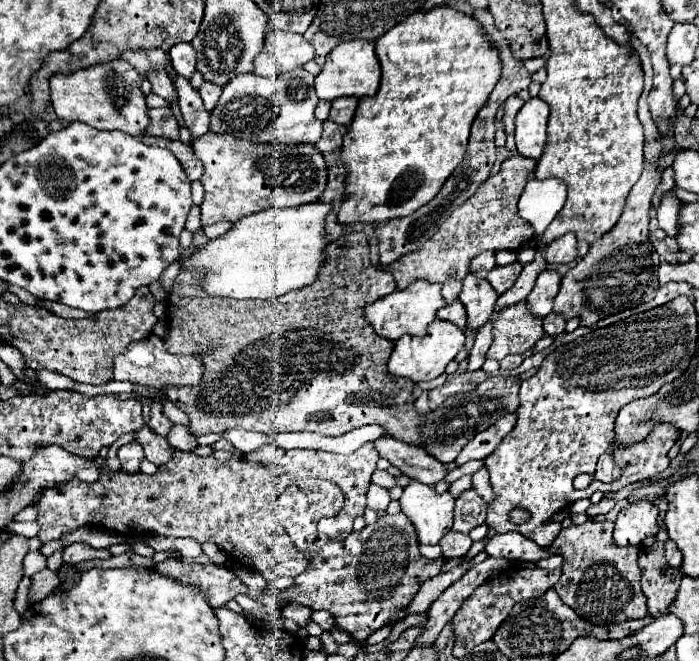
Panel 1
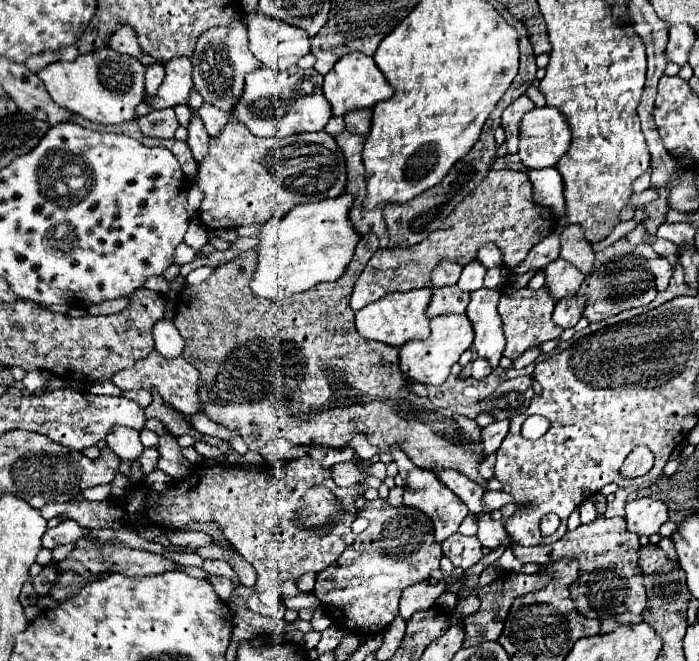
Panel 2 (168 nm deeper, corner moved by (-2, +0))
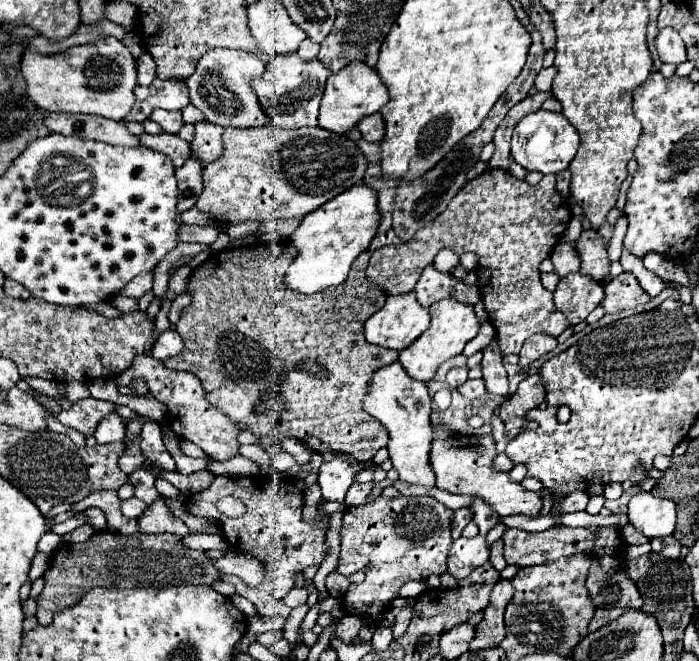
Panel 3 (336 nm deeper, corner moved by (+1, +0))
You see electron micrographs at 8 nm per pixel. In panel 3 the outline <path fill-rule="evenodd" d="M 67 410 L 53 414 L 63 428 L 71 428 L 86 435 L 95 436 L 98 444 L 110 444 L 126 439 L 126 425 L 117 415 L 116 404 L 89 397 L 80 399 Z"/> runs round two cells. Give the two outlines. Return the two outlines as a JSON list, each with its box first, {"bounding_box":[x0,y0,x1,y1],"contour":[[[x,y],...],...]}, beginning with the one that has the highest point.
[{"bounding_box":[53,397,116,437],"contour":[[[92,397],[77,400],[72,405],[69,410],[61,409],[57,414],[53,415],[57,420],[60,420],[63,428],[74,429],[82,437],[93,435],[100,420],[116,409],[116,404]]]},{"bounding_box":[93,411,126,444],"contour":[[[116,411],[110,412],[108,416],[100,420],[93,434],[98,444],[110,444],[116,441],[124,441],[126,439],[126,425],[124,421],[117,415]]]}]

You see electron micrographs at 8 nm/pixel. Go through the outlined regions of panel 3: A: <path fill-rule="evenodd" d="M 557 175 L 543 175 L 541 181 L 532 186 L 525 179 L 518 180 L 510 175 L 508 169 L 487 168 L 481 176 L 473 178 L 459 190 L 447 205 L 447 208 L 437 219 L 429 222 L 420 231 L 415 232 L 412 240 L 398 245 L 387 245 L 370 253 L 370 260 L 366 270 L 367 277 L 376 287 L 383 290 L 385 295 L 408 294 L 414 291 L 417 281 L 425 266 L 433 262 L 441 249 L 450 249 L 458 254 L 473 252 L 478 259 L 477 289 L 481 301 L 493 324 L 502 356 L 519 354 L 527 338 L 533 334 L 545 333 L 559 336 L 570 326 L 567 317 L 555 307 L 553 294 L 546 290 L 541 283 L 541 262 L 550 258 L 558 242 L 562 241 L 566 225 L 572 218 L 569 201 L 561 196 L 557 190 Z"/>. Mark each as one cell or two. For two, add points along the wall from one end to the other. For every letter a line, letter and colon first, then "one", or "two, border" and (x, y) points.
A: one

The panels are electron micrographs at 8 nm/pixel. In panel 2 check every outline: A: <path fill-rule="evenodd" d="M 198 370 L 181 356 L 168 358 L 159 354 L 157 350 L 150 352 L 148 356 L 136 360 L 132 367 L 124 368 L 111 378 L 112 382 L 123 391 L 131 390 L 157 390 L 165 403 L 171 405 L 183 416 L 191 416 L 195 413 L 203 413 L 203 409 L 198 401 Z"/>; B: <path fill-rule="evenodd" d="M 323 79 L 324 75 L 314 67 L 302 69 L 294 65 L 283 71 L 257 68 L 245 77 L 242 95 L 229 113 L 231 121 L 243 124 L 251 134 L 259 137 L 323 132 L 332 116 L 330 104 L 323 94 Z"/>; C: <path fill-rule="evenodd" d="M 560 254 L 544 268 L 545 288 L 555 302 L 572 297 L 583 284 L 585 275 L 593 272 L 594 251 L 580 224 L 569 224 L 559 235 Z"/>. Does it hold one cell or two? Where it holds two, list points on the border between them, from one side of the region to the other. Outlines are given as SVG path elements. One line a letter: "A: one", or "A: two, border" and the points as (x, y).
A: one
B: one
C: two, border (559, 257), (569, 261), (585, 274)

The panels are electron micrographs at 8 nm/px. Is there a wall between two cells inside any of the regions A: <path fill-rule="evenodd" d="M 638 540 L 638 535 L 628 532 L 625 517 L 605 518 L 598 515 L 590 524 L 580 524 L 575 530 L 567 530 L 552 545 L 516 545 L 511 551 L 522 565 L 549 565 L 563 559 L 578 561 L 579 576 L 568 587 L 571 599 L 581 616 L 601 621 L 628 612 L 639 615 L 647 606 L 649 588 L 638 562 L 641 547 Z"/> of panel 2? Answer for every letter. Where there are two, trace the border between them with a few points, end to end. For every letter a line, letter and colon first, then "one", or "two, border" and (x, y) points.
A: one

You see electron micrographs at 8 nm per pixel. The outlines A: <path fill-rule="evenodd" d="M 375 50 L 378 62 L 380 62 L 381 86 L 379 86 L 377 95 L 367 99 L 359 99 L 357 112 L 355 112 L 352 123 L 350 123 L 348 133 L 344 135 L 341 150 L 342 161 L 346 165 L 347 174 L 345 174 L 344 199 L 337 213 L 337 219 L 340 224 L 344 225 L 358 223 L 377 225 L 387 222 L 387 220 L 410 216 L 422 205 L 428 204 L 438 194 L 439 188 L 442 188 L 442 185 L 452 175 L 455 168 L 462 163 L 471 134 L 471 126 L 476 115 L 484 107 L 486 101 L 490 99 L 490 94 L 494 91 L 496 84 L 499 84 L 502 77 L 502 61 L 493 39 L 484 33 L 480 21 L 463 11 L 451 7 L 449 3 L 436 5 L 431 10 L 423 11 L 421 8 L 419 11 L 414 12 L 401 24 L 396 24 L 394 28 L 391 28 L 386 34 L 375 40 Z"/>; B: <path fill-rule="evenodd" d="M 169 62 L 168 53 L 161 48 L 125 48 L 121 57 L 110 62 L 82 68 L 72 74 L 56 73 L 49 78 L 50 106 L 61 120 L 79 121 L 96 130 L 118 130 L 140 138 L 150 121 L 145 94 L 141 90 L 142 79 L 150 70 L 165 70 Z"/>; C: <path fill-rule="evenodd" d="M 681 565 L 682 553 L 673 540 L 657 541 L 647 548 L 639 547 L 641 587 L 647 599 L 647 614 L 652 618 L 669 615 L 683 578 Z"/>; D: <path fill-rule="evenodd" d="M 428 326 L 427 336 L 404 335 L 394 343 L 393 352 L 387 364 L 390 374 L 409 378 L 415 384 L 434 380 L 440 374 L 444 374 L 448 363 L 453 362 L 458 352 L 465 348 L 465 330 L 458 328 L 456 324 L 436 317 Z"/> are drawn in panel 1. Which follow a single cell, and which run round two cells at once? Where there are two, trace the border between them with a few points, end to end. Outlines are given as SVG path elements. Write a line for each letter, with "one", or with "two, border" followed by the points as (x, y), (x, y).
A: one
B: two, border (120, 57), (129, 61), (142, 77)
C: two, border (664, 543), (665, 559), (673, 567), (680, 569)
D: one

